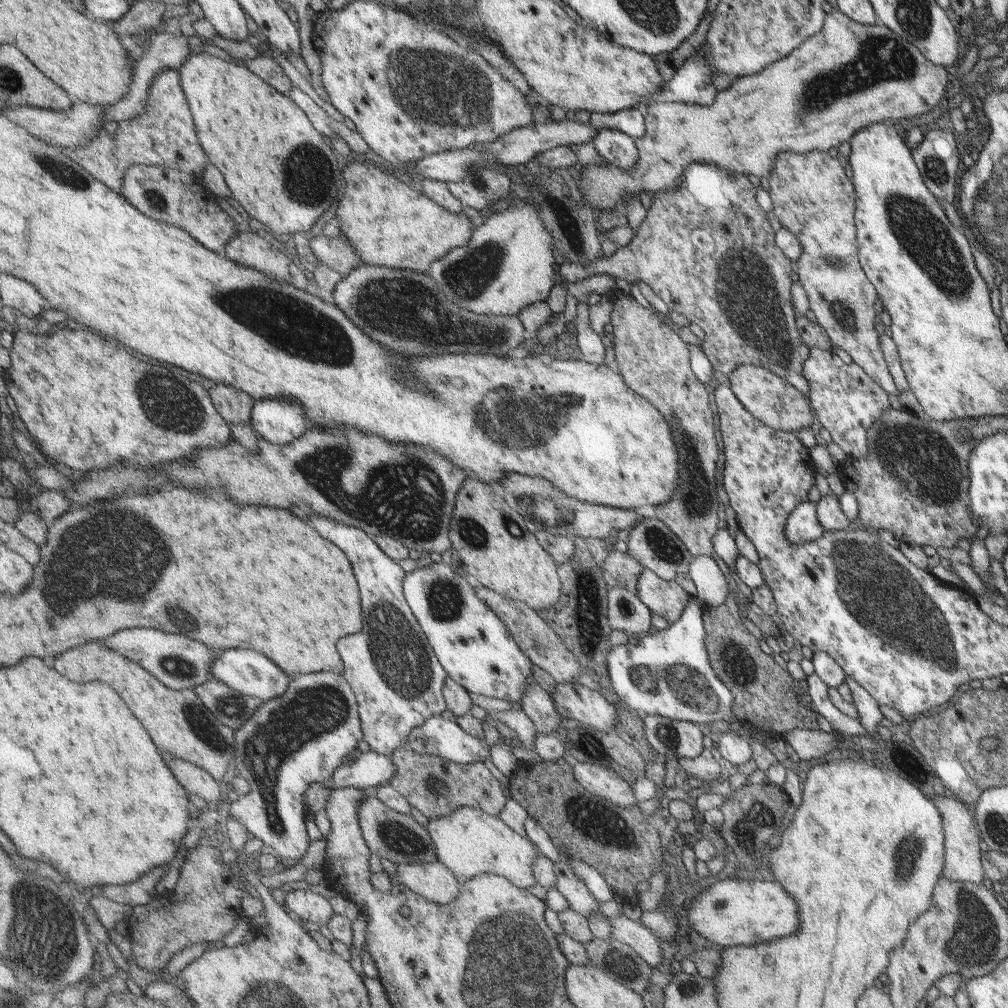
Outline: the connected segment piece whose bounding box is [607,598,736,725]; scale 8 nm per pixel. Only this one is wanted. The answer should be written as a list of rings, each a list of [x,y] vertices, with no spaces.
[[[691,598],[691,602],[687,602],[686,608],[683,608],[682,616],[678,620],[669,623],[669,628],[656,631],[651,636],[645,636],[645,642],[639,644],[621,644],[611,648],[611,652],[607,652],[607,678],[611,690],[615,692],[621,702],[628,706],[635,714],[641,717],[645,715],[657,715],[675,721],[688,721],[693,724],[713,724],[718,720],[726,720],[727,723],[733,722],[735,716],[731,713],[731,704],[733,704],[733,696],[715,676],[711,666],[709,666],[709,658],[705,652],[705,634],[703,632],[702,607],[697,598]]]

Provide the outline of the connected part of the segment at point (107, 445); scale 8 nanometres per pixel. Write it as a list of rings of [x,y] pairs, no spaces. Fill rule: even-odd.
[[[64,326],[49,336],[14,331],[11,370],[1,377],[7,382],[7,391],[18,407],[19,416],[33,444],[49,460],[57,464],[63,462],[73,470],[85,472],[105,468],[121,460],[133,460],[143,466],[157,466],[171,460],[193,460],[201,448],[225,446],[233,438],[229,424],[215,408],[209,390],[191,380],[187,374],[181,374],[183,372],[177,370],[175,382],[175,370],[171,366],[165,368],[161,364],[145,362],[99,334]]]

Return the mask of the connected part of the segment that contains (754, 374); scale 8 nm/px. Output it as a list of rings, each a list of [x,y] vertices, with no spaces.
[[[751,364],[735,368],[728,376],[729,388],[733,390],[734,397],[745,406],[747,412],[757,421],[761,421],[771,429],[779,431],[795,432],[799,428],[807,428],[813,422],[813,414],[809,410],[807,400],[799,394],[789,382],[781,380],[773,372]]]

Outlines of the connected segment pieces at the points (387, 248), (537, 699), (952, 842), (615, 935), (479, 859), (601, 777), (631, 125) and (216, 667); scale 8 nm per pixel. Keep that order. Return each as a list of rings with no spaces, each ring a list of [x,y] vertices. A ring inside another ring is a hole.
[[[346,160],[343,165],[344,188],[334,210],[340,232],[355,246],[362,264],[383,266],[391,269],[427,273],[431,262],[443,258],[455,248],[465,246],[470,241],[474,226],[463,210],[459,214],[447,212],[439,204],[420,194],[418,188],[407,186],[387,170],[376,167],[371,162],[363,163]]]
[[[529,682],[527,694],[523,696],[521,709],[531,720],[537,735],[554,735],[561,716],[556,711],[550,696],[535,682]]]
[[[952,795],[935,798],[938,812],[943,820],[943,836],[946,837],[946,860],[942,867],[942,877],[947,880],[959,880],[961,883],[980,884],[984,878],[980,864],[979,836],[975,822],[963,802]]]
[[[624,915],[606,920],[611,926],[610,938],[631,947],[651,968],[661,963],[663,956],[657,938],[643,924]]]
[[[465,805],[455,809],[449,816],[428,820],[423,828],[433,844],[436,861],[441,862],[460,884],[477,874],[499,874],[516,888],[529,888],[536,884],[532,874],[535,848],[507,828],[497,815]]]
[[[577,762],[572,769],[574,781],[587,792],[619,808],[625,809],[635,804],[633,792],[612,769],[587,762]]]
[[[625,108],[623,111],[607,114],[601,122],[601,114],[591,113],[591,126],[597,131],[603,130],[619,130],[623,134],[627,134],[631,139],[642,137],[644,134],[644,122],[642,118],[642,110],[638,108]]]
[[[245,648],[217,652],[217,656],[211,664],[211,672],[213,672],[214,679],[225,682],[233,690],[259,698],[263,702],[283,696],[291,684],[291,678],[275,662],[271,662],[267,656],[263,656],[255,650],[245,650]]]

